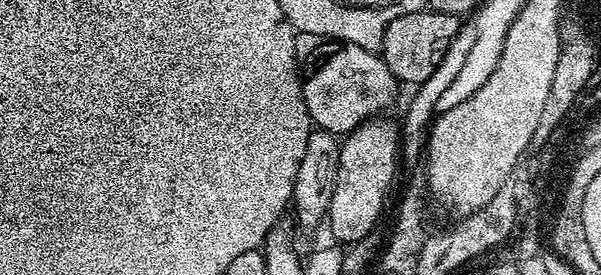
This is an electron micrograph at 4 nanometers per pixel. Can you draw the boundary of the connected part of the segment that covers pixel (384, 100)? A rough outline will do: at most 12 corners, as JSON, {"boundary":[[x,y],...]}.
{"boundary":[[299,34],[313,126],[353,133],[396,101],[379,52]]}

